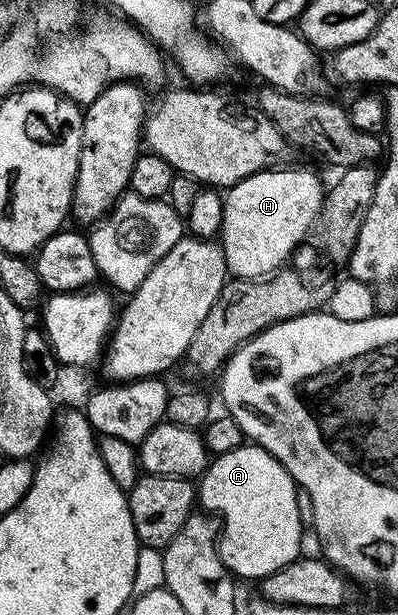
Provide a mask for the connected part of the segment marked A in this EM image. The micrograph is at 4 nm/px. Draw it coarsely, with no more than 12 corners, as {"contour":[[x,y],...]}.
{"contour":[[257,445],[213,456],[196,495],[239,580],[299,558],[300,491]]}

